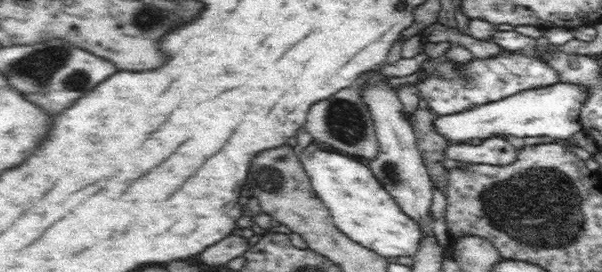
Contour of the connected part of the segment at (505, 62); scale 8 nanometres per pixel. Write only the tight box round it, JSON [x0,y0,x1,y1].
[420,52,559,115]

